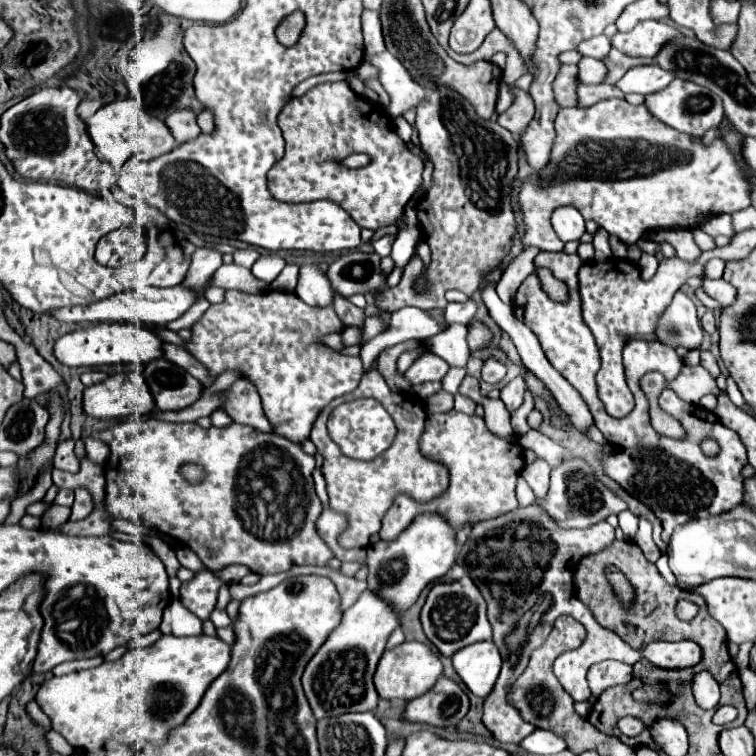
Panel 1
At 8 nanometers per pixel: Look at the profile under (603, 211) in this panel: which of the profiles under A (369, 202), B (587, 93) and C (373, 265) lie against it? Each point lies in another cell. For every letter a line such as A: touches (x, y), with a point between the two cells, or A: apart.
A: apart
B: touches (599, 101)
C: apart

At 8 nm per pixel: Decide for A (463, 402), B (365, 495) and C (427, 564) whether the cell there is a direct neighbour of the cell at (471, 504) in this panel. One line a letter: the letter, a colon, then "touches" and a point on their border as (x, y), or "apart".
A: touches (463, 412)
B: touches (413, 498)
C: touches (415, 517)

